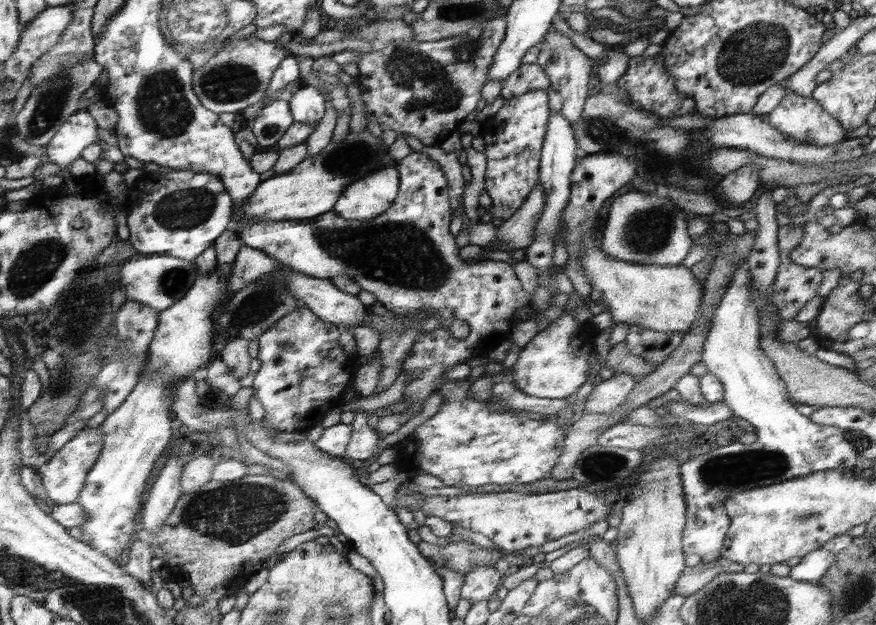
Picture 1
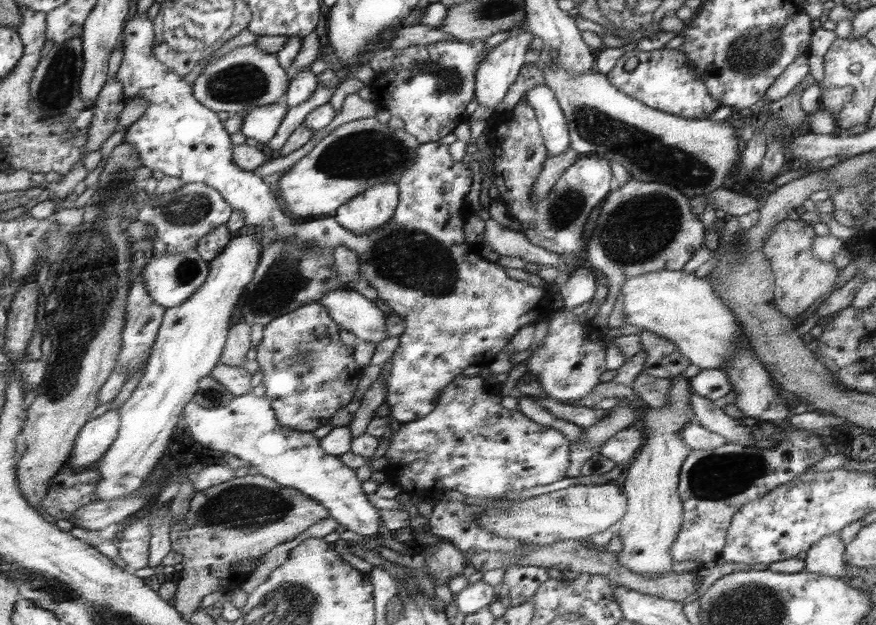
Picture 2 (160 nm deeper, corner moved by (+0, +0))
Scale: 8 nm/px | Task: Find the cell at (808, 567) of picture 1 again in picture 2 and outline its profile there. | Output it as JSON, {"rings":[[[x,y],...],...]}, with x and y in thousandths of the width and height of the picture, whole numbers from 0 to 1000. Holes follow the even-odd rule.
{"rings":[[[959,851],[946,854],[933,864],[922,880],[920,910],[929,918],[960,925],[967,920],[963,899],[965,870],[959,859]]]}

